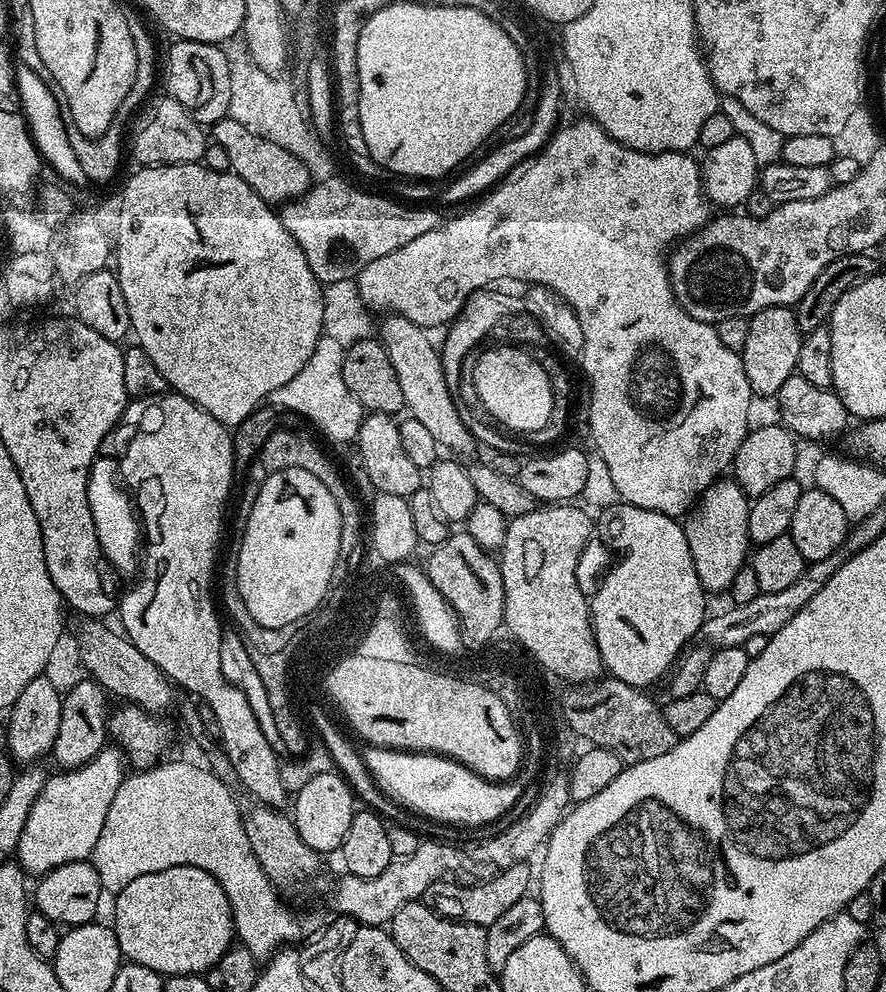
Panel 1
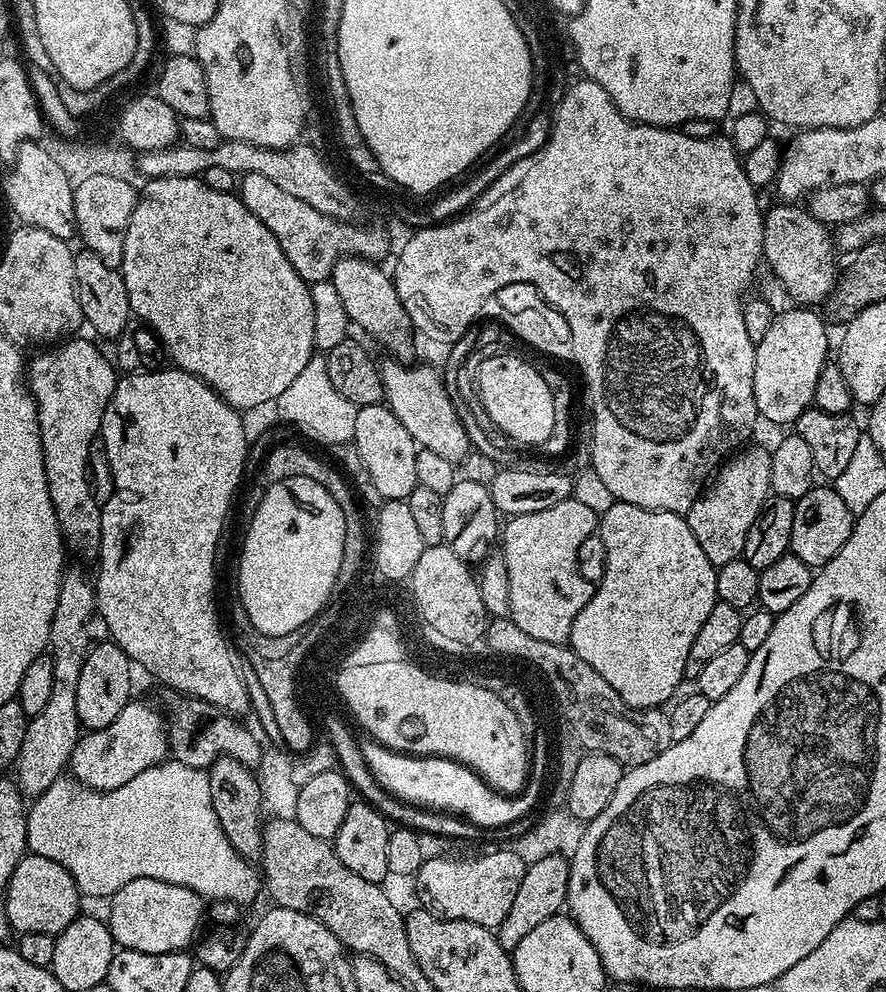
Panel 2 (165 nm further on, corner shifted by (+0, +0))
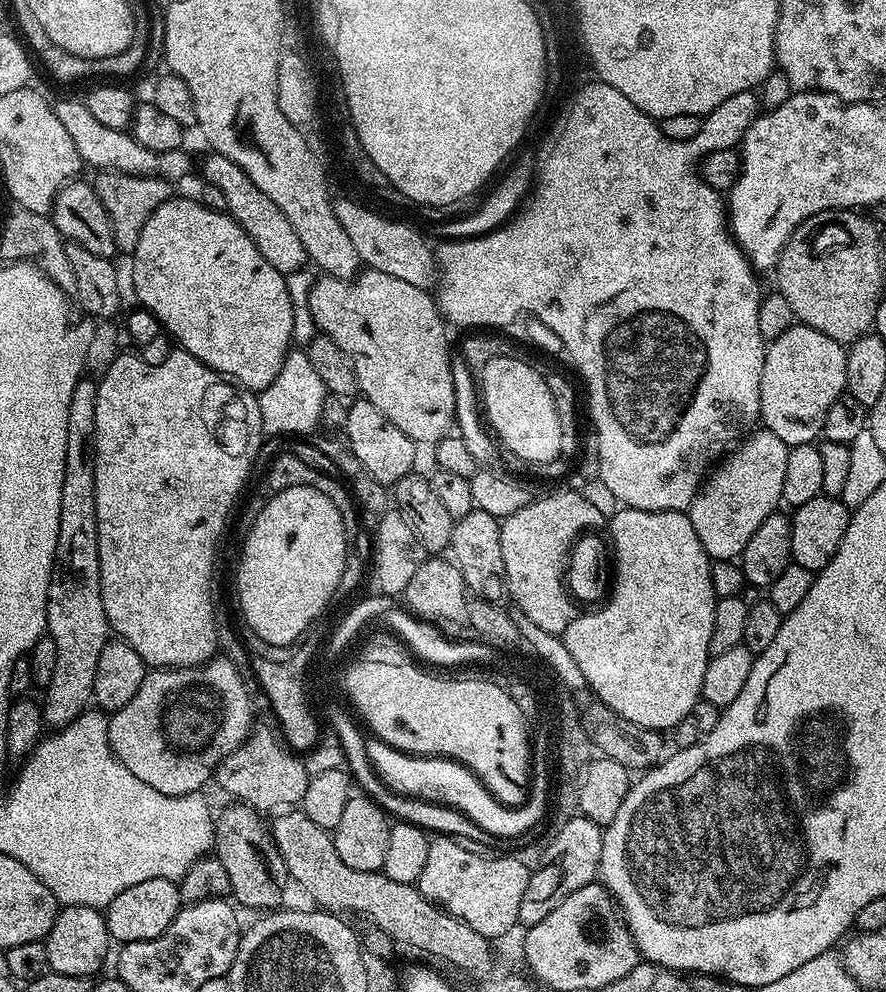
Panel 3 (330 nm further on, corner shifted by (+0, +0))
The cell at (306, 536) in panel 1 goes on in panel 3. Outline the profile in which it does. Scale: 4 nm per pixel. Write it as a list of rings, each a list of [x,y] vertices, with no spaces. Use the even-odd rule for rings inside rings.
[[[290,486],[290,490],[282,490],[281,492],[272,492],[267,497],[262,512],[255,518],[251,527],[247,529],[248,537],[244,540],[244,549],[240,552],[240,569],[236,572],[236,596],[240,599],[240,608],[244,612],[248,612],[247,627],[257,629],[262,633],[263,640],[266,643],[269,640],[288,640],[291,639],[295,632],[300,632],[303,624],[308,623],[308,619],[315,615],[317,610],[324,605],[324,600],[330,599],[332,592],[332,584],[338,582],[340,574],[340,548],[346,546],[346,537],[340,536],[340,515],[334,505],[330,503],[330,498],[325,496],[316,496],[316,491],[310,486]]]

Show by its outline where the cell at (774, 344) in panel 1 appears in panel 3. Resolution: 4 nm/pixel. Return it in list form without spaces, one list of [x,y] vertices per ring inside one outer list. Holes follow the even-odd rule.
[[[796,322],[793,323],[782,338],[771,341],[764,353],[762,366],[762,382],[760,383],[760,415],[764,420],[763,427],[767,431],[778,434],[786,445],[810,444],[823,433],[826,422],[826,410],[834,406],[838,397],[846,392],[846,358],[848,357],[845,345],[839,344],[834,338],[826,338],[818,330]]]

